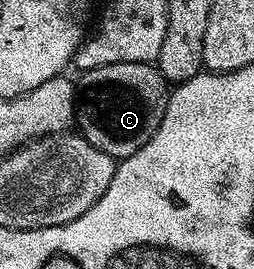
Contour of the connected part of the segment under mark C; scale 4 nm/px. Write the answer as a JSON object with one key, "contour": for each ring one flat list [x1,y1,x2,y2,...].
{"contour":[[110,63,106,67,90,69,79,74,76,86,76,115,75,128,81,137,86,138,98,151,106,151,114,159,123,159,134,155,158,131,162,123,162,115,166,115,169,82,164,80,159,68,152,63]]}

